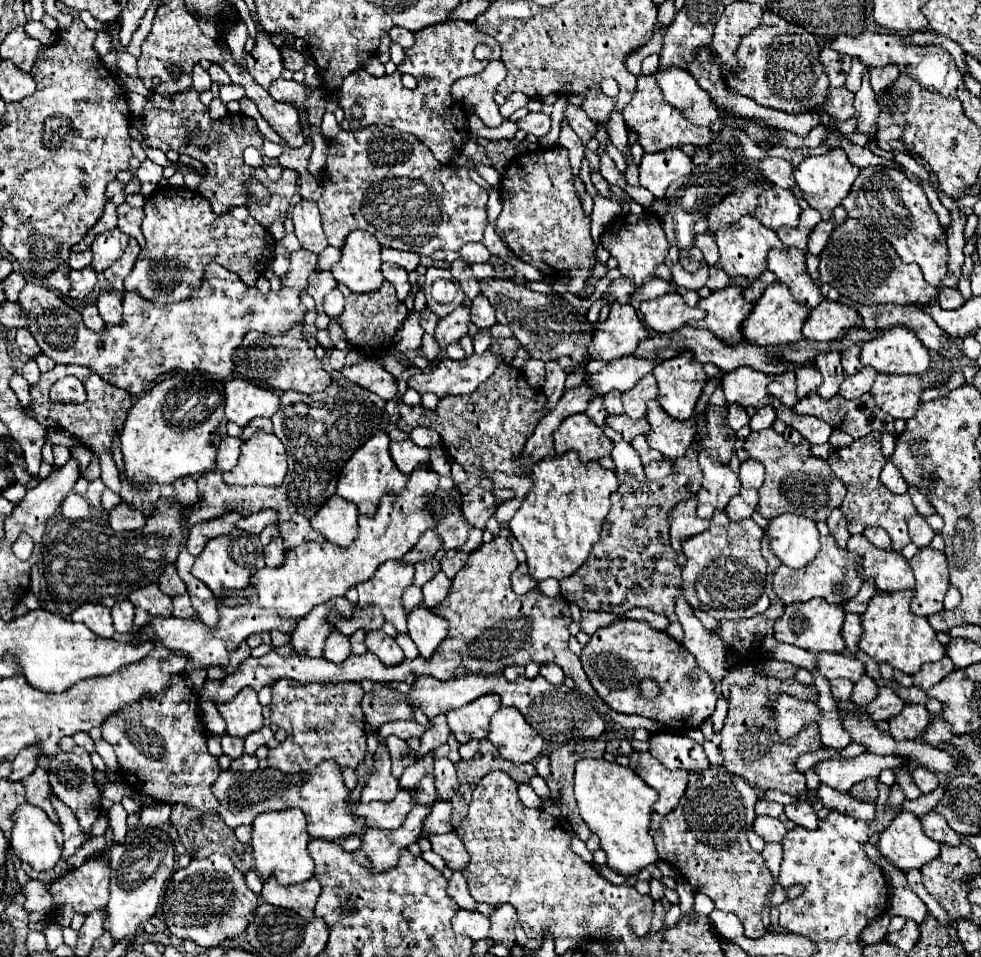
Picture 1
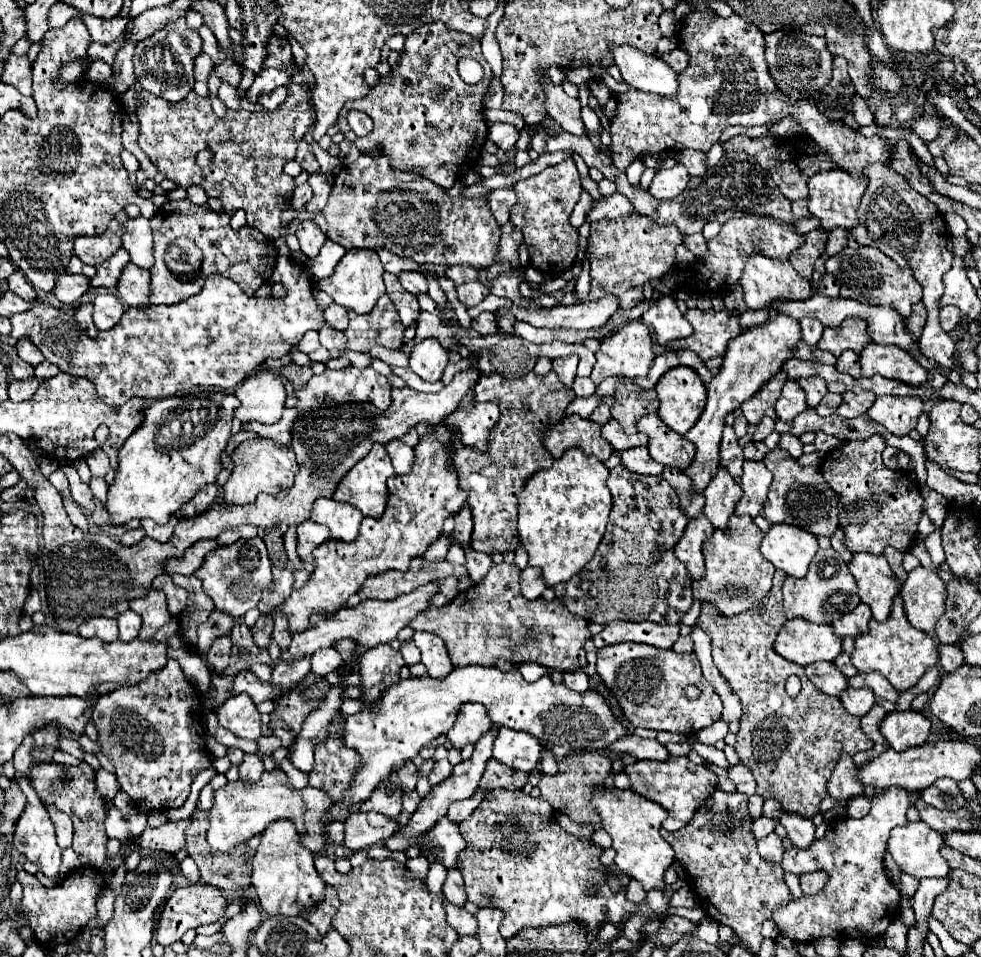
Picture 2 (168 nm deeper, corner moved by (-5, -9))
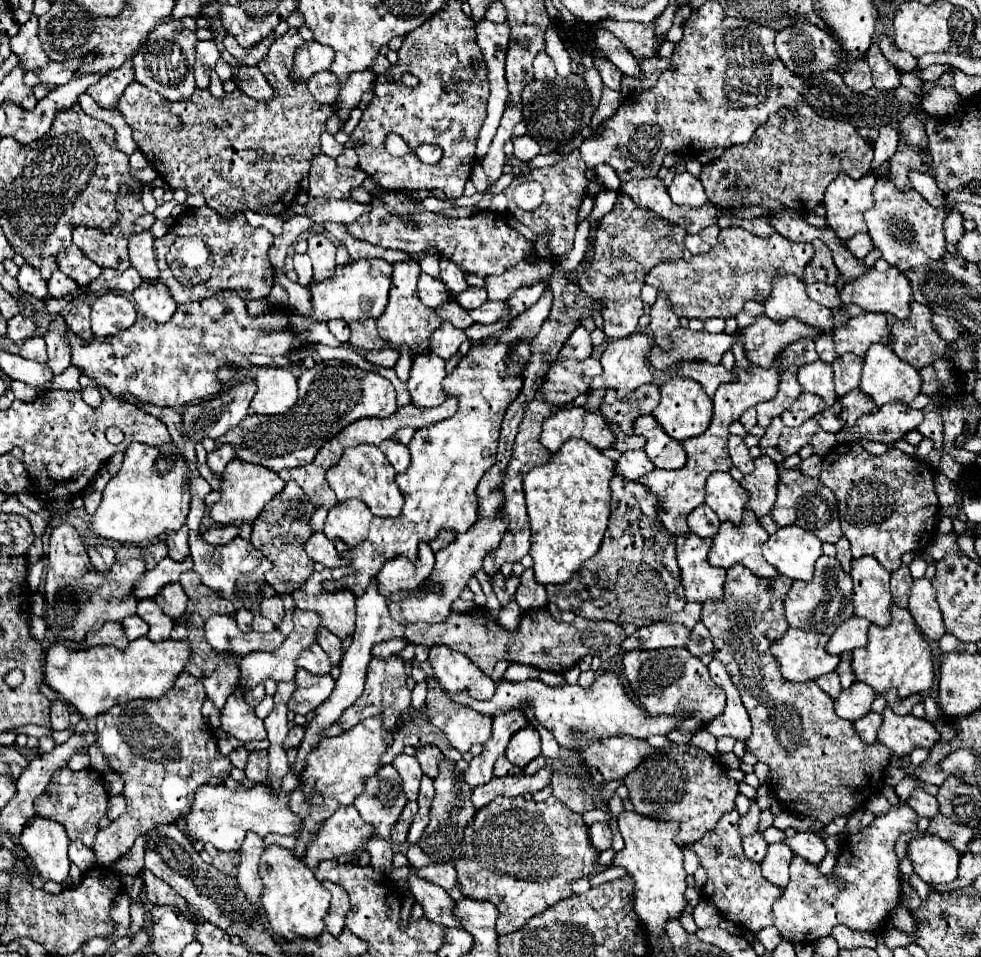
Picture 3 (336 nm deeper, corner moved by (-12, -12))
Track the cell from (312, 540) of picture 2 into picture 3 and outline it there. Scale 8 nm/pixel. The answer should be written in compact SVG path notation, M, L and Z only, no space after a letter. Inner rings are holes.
M314 532L310 536L310 540L306 542L304 550L308 552L308 556L314 562L324 564L326 568L338 568L338 566L346 566L344 558L340 558L340 554L344 554L346 544L344 542L332 542L328 540L322 532Z

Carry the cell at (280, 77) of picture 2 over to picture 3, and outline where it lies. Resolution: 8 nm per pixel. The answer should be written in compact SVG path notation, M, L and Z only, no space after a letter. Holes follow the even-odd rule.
M308 42L296 52L294 66L292 66L292 72L294 72L292 78L308 82L312 74L320 70L328 70L332 64L332 58L334 58L334 50L330 46L324 46L320 42Z

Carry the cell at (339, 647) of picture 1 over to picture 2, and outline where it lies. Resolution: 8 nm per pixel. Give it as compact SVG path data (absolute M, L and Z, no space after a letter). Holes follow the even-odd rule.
M321 649L321 651L315 651L311 655L311 673L317 673L317 675L329 675L333 673L339 665L343 663L341 655L335 651L335 649Z

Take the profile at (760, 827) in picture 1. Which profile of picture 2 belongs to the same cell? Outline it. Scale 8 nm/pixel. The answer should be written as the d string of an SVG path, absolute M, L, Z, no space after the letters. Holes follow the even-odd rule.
M777 833L767 835L765 839L761 839L757 843L759 847L759 855L771 863L781 863L783 859L783 839Z

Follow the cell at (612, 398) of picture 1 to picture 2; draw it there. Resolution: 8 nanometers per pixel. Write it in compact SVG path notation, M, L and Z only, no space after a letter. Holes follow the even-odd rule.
M613 397L603 399L603 403L593 411L593 415L589 417L591 421L595 421L597 425L605 425L611 419L611 407L613 407Z

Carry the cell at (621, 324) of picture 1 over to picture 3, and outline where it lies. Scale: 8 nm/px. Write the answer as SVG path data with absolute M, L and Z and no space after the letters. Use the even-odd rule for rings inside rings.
M634 332L628 338L612 340L604 354L602 354L602 374L592 380L592 388L612 388L618 394L628 394L636 390L642 384L648 384L652 380L650 364L648 364L648 352L650 352L650 336L644 332Z

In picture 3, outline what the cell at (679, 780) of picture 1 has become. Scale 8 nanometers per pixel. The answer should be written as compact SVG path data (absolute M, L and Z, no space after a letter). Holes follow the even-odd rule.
M670 744L670 748L654 748L650 752L650 756L646 756L640 766L636 766L636 770L632 770L626 778L624 784L630 792L630 802L634 806L634 810L642 816L648 816L652 820L674 820L680 824L678 836L676 836L676 844L680 848L700 840L706 832L714 830L718 820L722 818L722 814L732 812L734 810L734 800L740 794L738 790L738 782L728 778L724 766L710 754L706 754L704 750L690 750L688 744Z

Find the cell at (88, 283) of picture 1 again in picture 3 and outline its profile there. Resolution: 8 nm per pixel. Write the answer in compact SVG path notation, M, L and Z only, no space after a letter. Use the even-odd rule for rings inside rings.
M54 270L54 274L50 274L50 278L48 278L48 294L52 298L64 298L70 292L74 292L76 288L78 288L78 284L72 282L72 278L62 274L60 270Z

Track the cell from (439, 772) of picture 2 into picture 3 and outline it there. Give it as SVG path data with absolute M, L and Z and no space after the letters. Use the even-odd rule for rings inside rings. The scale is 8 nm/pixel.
M428 744L428 746L418 746L418 748L416 748L416 758L420 760L424 774L426 774L428 778L436 778L436 774L438 774L438 762L440 762L440 758L442 758L440 748L436 748L436 746L432 746L432 744Z

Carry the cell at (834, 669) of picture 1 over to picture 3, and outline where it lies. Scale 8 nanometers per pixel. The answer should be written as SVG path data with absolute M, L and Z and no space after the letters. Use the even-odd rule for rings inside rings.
M896 690L886 692L886 694L884 694L884 698L886 698L888 706L892 708L892 712L896 712L896 714L900 714L900 716L910 714L910 712L912 712L912 708L914 708L918 702L922 702L922 696L920 696L920 694L912 694L912 696L908 696L908 698L904 698L904 700L902 700L902 698L898 698Z

